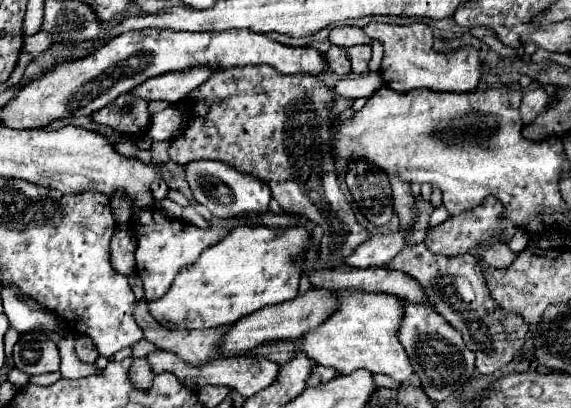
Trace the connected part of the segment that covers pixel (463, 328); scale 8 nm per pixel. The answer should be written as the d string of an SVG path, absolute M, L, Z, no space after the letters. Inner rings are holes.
M415 246L413 250L397 254L395 260L389 262L389 268L413 276L425 288L427 298L435 304L437 312L463 334L465 344L475 352L475 366L481 374L493 374L503 368L523 348L529 326L517 314L503 314L495 308L483 272L473 254L443 258L431 254L425 246Z

